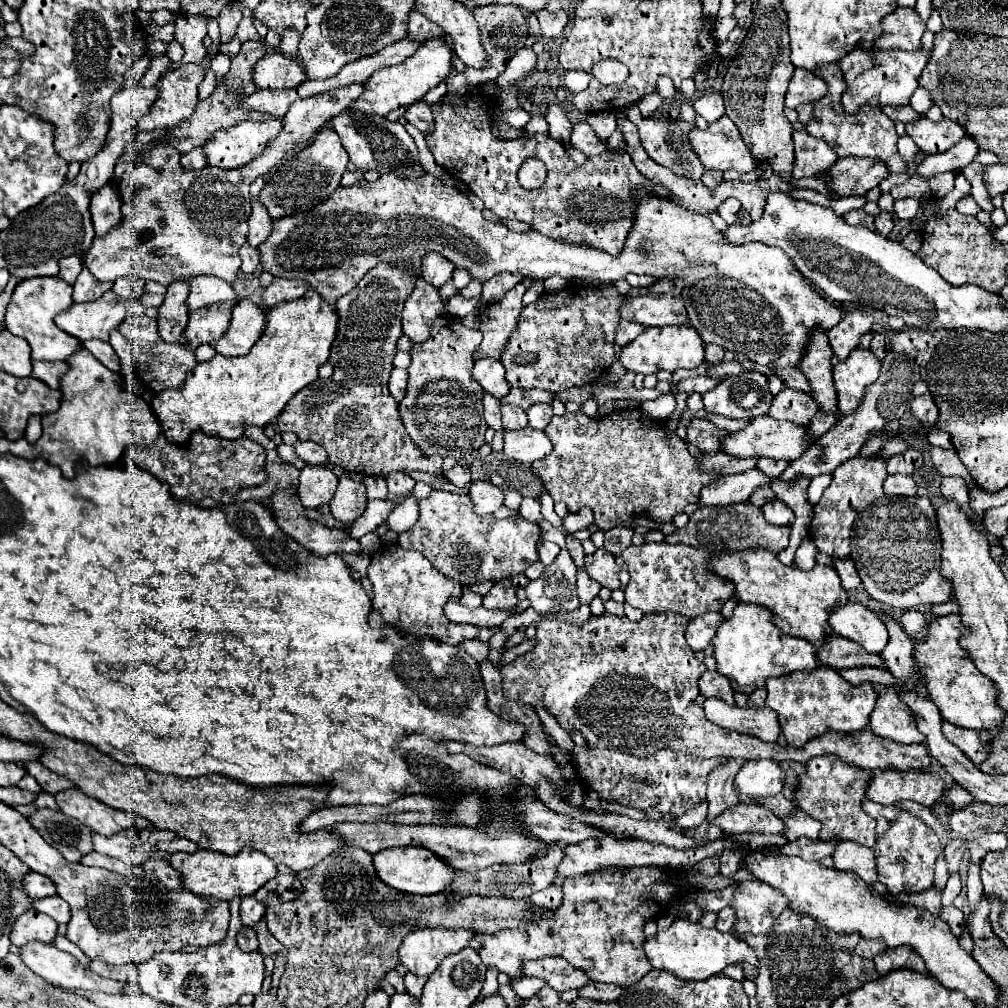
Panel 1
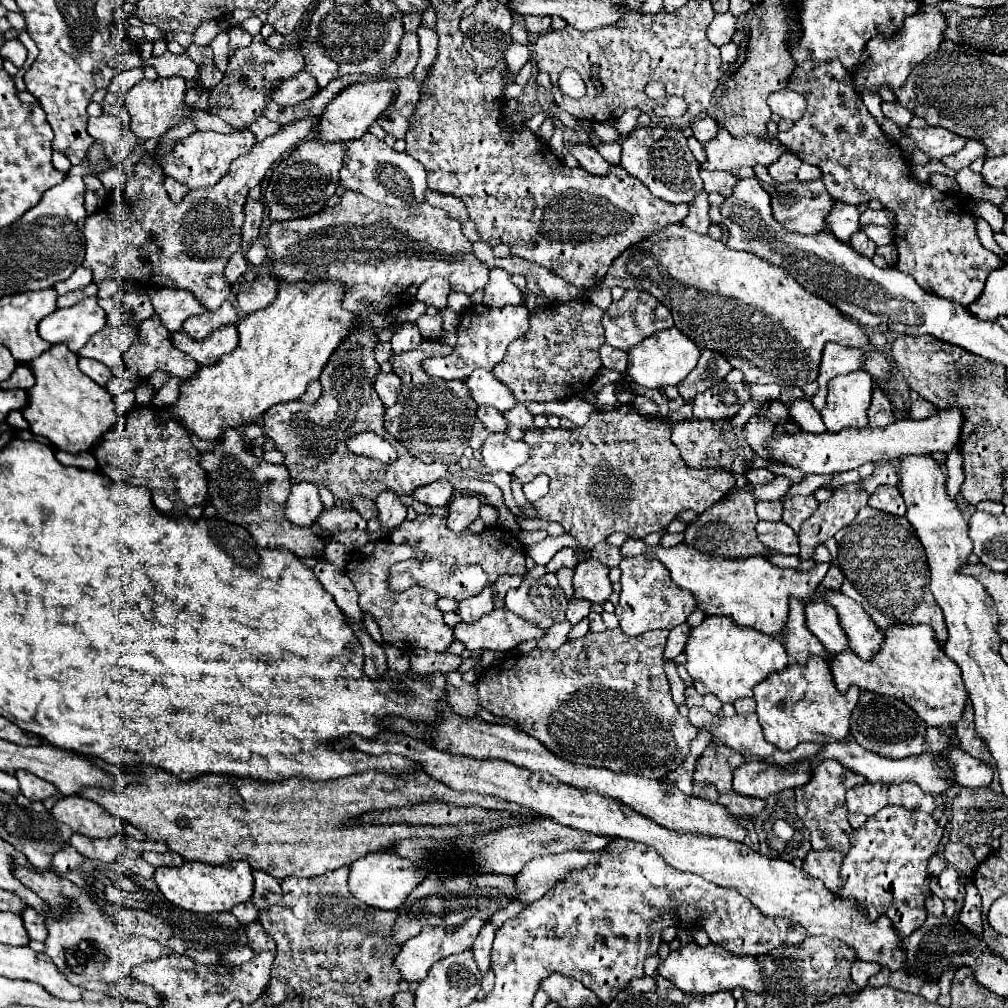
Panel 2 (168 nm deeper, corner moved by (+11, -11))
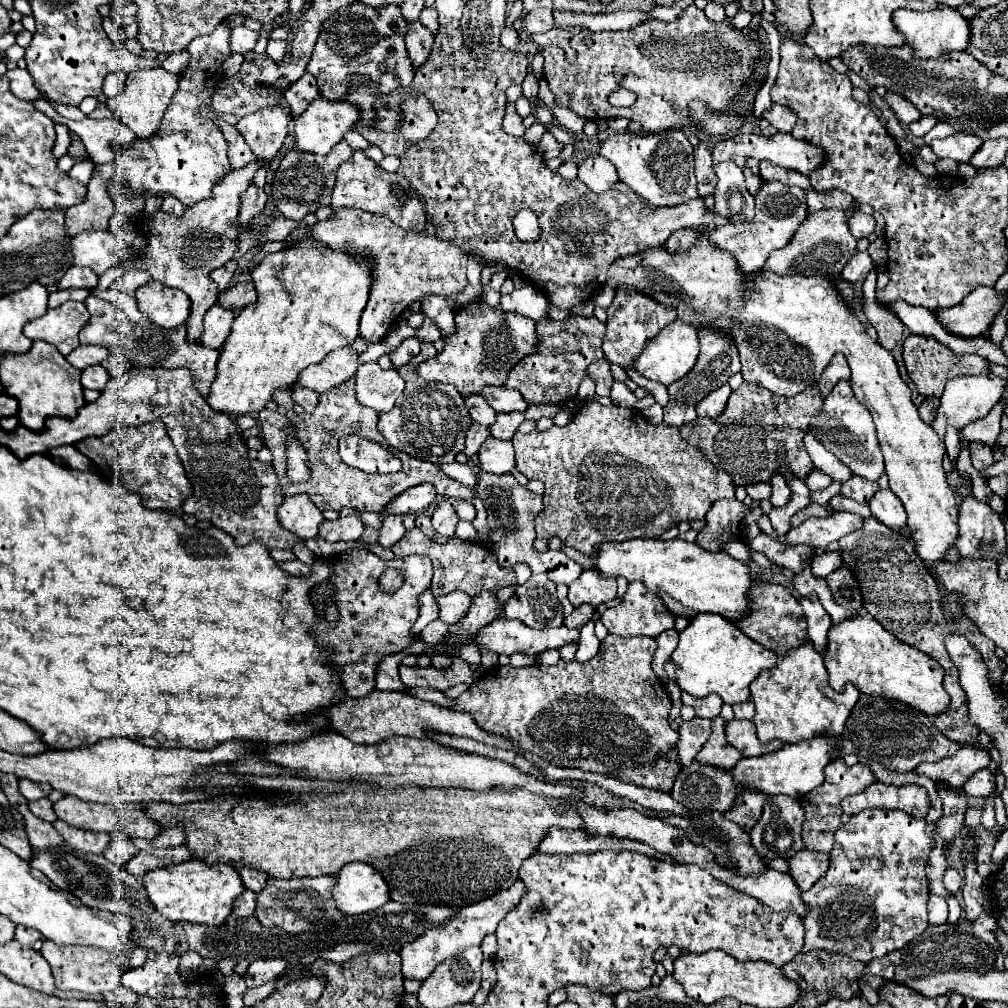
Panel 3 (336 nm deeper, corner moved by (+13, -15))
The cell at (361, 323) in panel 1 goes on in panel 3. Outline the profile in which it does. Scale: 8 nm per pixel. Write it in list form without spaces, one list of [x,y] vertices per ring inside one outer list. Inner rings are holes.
[[[355,378],[343,382],[335,390],[319,394],[317,408],[311,414],[299,414],[297,420],[295,420],[297,438],[299,438],[301,446],[307,450],[309,466],[311,466],[311,480],[307,480],[303,484],[291,484],[287,480],[287,476],[285,476],[285,456],[283,456],[283,450],[285,450],[285,432],[283,432],[283,426],[287,422],[291,422],[291,420],[287,416],[283,416],[283,414],[277,414],[273,408],[265,408],[263,412],[259,412],[257,420],[261,424],[263,442],[265,442],[265,446],[273,454],[273,468],[275,468],[281,492],[285,496],[307,494],[319,510],[337,510],[339,512],[341,508],[353,508],[353,510],[359,510],[359,512],[381,512],[385,508],[385,504],[389,504],[395,496],[399,496],[407,488],[423,484],[423,482],[433,484],[437,488],[437,494],[443,496],[443,498],[447,496],[447,500],[457,500],[457,498],[471,500],[473,494],[475,494],[469,486],[463,486],[461,482],[451,480],[447,474],[443,474],[437,464],[413,458],[409,454],[395,451],[396,449],[391,451],[403,462],[403,468],[397,474],[379,476],[379,474],[367,474],[367,472],[363,472],[359,468],[347,466],[341,460],[339,452],[337,452],[337,440],[343,438],[345,434],[357,434],[361,438],[375,440],[381,446],[392,449],[383,440],[379,430],[377,430],[377,412],[371,410],[371,408],[365,408],[365,406],[361,406],[357,402],[357,398],[355,398]]]

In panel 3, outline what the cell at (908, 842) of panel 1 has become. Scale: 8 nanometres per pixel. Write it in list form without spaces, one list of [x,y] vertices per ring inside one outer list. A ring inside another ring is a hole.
[[[867,810],[867,812],[859,812],[855,816],[851,816],[851,820],[847,824],[841,824],[835,830],[835,844],[833,850],[829,852],[829,868],[823,874],[823,878],[819,878],[811,890],[801,892],[801,900],[803,904],[807,904],[809,912],[803,918],[803,926],[805,926],[805,944],[801,948],[801,952],[811,952],[811,950],[825,950],[825,952],[833,952],[833,954],[847,954],[853,960],[859,960],[863,964],[869,964],[873,958],[881,958],[893,950],[903,948],[905,944],[909,944],[915,936],[919,936],[919,932],[923,932],[929,924],[927,924],[927,898],[929,898],[929,890],[927,890],[927,878],[925,878],[925,866],[927,866],[927,856],[931,850],[933,840],[927,836],[925,832],[925,820],[917,820],[913,816],[907,816],[905,812],[899,810]]]

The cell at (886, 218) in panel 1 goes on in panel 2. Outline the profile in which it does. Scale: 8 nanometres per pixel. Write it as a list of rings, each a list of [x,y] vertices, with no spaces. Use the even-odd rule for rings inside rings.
[[[857,232],[857,234],[853,234],[853,238],[851,238],[851,242],[849,242],[859,254],[865,254],[867,258],[873,258],[873,254],[875,254],[875,242],[873,240],[869,240],[863,232]]]

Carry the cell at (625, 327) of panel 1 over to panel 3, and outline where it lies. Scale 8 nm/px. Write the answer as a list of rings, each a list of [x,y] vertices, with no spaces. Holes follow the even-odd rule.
[[[597,360],[595,364],[591,364],[587,368],[587,374],[589,378],[597,384],[597,392],[599,396],[609,396],[609,388],[613,384],[613,376],[611,376],[611,370],[609,370],[609,360]]]

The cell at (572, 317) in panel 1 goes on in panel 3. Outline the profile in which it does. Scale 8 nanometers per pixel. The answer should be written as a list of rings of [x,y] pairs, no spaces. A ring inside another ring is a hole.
[[[569,316],[561,322],[541,320],[537,322],[539,350],[533,356],[525,356],[507,376],[505,386],[519,390],[527,404],[561,404],[577,396],[579,382],[587,378],[587,366],[603,358],[601,342],[605,336],[605,324],[593,318]]]

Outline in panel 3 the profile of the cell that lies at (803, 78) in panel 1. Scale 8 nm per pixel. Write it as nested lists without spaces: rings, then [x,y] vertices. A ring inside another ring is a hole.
[[[773,104],[769,110],[765,110],[763,112],[763,118],[773,128],[777,128],[779,132],[791,132],[793,126],[795,126],[795,120],[797,120],[797,116],[793,112],[789,112],[789,108],[779,106],[779,104]]]

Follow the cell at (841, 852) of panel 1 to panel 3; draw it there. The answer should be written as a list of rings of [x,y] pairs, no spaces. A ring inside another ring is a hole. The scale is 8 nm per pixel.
[[[801,850],[801,852],[795,852],[787,862],[789,862],[789,874],[795,880],[795,884],[799,886],[799,890],[807,890],[827,870],[829,856],[823,852]]]

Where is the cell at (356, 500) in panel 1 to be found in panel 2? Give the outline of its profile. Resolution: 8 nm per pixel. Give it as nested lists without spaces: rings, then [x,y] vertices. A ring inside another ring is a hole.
[[[333,506],[331,510],[323,510],[317,524],[331,534],[341,530],[365,530],[365,520],[361,518],[361,514],[355,510],[347,510],[343,506]]]

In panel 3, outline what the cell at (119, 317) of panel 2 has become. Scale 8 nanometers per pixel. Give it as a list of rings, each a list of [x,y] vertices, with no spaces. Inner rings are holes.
[[[89,296],[85,300],[85,306],[91,314],[89,324],[85,324],[83,332],[79,332],[79,342],[81,344],[97,344],[97,346],[105,346],[115,352],[121,352],[123,358],[127,358],[133,366],[139,368],[187,368],[195,380],[195,388],[199,390],[201,396],[207,398],[209,394],[209,386],[215,380],[215,364],[219,358],[217,350],[205,348],[205,346],[195,346],[195,344],[187,344],[185,342],[185,328],[173,328],[173,330],[165,330],[159,328],[155,324],[145,324],[145,326],[135,326],[123,310],[119,310],[115,304],[107,302],[107,300],[99,300]]]

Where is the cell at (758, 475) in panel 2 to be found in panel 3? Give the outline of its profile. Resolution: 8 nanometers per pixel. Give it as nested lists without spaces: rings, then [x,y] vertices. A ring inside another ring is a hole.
[[[759,482],[759,484],[749,484],[745,490],[747,490],[747,494],[749,494],[755,502],[759,502],[759,500],[769,500],[769,496],[771,496],[771,484],[763,484],[763,482]]]

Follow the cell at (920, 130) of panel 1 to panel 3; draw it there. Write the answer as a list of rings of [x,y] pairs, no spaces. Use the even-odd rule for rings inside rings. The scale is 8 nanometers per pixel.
[[[953,134],[943,140],[933,140],[931,148],[937,158],[951,158],[955,162],[969,162],[971,156],[981,148],[983,140],[975,134]]]

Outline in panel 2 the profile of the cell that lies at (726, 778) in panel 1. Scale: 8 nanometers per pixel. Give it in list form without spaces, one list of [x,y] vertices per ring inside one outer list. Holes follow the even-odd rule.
[[[713,742],[711,746],[705,748],[701,758],[697,760],[693,782],[695,784],[709,784],[709,786],[717,788],[717,792],[729,792],[733,772],[743,762],[745,762],[745,758],[739,752],[733,752],[725,744]]]

